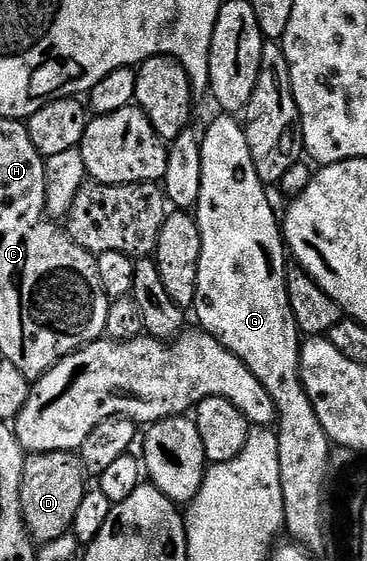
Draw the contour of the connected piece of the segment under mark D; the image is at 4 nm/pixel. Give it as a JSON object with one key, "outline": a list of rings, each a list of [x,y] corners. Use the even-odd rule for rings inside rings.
{"outline":[[[68,453],[63,454],[42,454],[33,456],[25,463],[25,480],[21,488],[21,516],[25,522],[26,531],[34,543],[53,542],[56,538],[61,538],[64,534],[70,533],[73,525],[73,517],[81,503],[82,487],[77,487],[77,482],[73,477],[79,474],[79,466],[73,462]]]}

